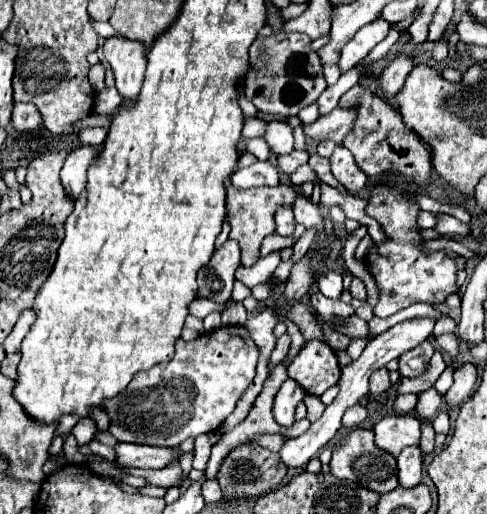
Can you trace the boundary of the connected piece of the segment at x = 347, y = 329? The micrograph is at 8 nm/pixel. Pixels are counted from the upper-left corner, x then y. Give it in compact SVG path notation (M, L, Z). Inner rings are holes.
M314 293L310 299L314 311L338 333L344 333L352 339L360 339L366 337L370 339L370 331L368 331L368 323L364 319L360 319L354 313L354 307L348 303L342 303L340 299L328 299L322 293Z

